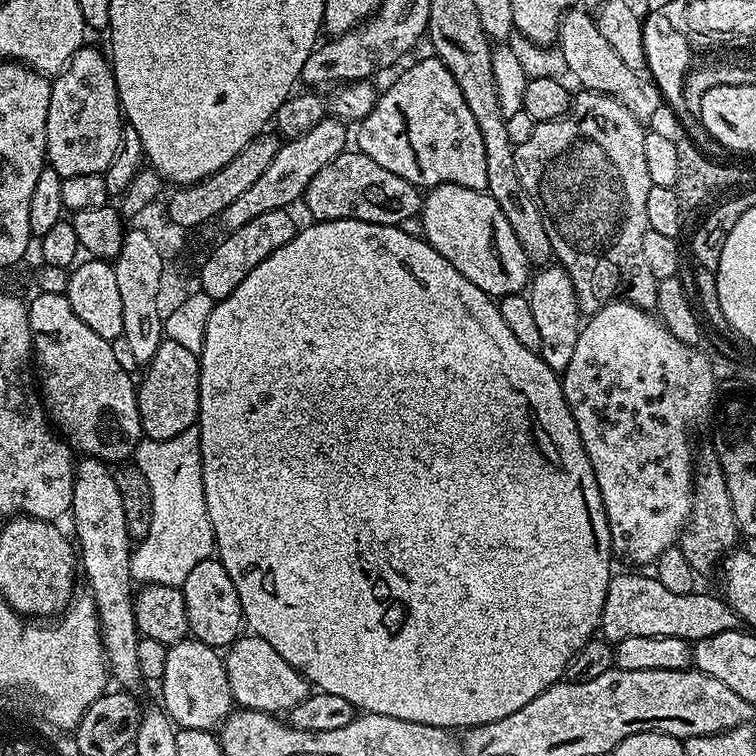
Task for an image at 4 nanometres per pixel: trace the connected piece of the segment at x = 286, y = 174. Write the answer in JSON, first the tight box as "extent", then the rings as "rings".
{"extent":[214,118,350,234],"rings":[[[325,118],[306,134],[285,139],[281,143],[278,154],[274,154],[274,162],[270,162],[270,167],[237,200],[230,202],[230,206],[226,206],[226,210],[222,210],[222,214],[214,221],[215,227],[220,227],[221,233],[227,234],[246,226],[246,222],[250,222],[250,218],[258,218],[258,214],[267,214],[270,210],[278,210],[279,208],[291,209],[293,207],[291,204],[295,200],[297,203],[303,197],[314,178],[314,174],[318,174],[318,170],[322,170],[322,166],[330,166],[330,162],[334,162],[334,158],[338,158],[338,154],[342,154],[349,147],[350,132],[348,136],[348,128],[349,125],[341,119]]]}

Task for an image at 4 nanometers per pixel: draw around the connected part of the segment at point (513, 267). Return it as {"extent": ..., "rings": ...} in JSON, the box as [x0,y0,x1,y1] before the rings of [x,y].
{"extent":[418,184,530,298],"rings":[[[440,184],[427,189],[418,217],[424,223],[423,239],[428,241],[458,274],[470,278],[478,290],[499,298],[524,292],[530,283],[530,261],[522,242],[514,234],[506,214],[487,191],[470,190],[457,184]]]}

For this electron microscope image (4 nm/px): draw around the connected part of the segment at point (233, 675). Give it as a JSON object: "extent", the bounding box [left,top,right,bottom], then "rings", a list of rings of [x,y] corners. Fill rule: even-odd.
{"extent":[223,634,308,714],"rings":[[[241,634],[223,653],[226,678],[230,682],[232,699],[240,708],[259,712],[286,714],[298,702],[308,697],[308,679],[297,668],[290,666],[266,638],[255,634]]]}

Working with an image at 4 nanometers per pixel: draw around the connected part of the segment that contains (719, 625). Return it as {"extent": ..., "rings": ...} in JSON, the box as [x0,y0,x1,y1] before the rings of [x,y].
{"extent":[599,570,742,642],"rings":[[[628,570],[613,575],[606,590],[606,602],[602,606],[599,635],[609,642],[622,638],[682,638],[695,642],[702,638],[714,638],[714,634],[737,631],[742,621],[724,600],[723,595],[711,596],[697,590],[690,594],[673,594],[666,590],[655,575],[643,576],[643,571]]]}

